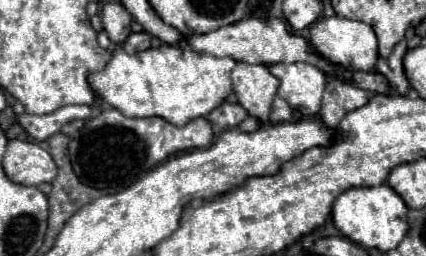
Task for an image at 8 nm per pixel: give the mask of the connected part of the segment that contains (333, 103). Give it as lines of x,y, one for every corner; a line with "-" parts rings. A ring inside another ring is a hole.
332,78
324,92
324,98
322,98
322,108
320,108
320,116
322,116
322,122
328,126
328,128
338,128
340,120
364,106
374,94
370,90
362,90
358,86
352,86
348,82
342,82
338,78

